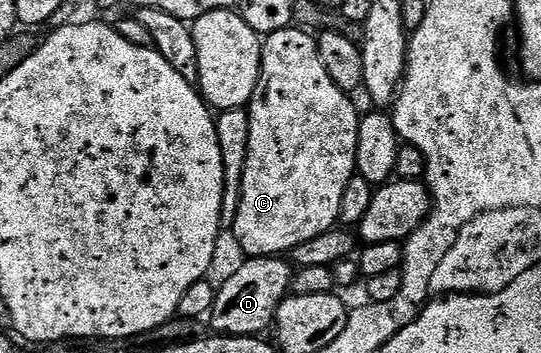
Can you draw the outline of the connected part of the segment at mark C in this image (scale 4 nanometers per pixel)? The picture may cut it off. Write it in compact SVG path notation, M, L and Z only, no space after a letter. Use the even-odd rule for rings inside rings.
M299 26L282 28L276 32L270 33L263 40L263 57L261 58L261 70L259 71L259 81L255 87L255 93L249 105L249 150L245 158L245 170L241 178L241 190L239 191L239 205L237 206L237 218L233 235L239 243L239 248L247 258L257 256L278 256L289 254L301 242L309 242L309 238L317 238L317 234L325 234L331 228L336 227L339 220L339 211L341 210L341 194L345 194L345 186L351 177L356 175L355 155L357 154L357 130L361 112L355 109L355 104L348 93L342 92L329 78L329 70L321 63L321 54L319 53L319 41L310 31L304 30Z

